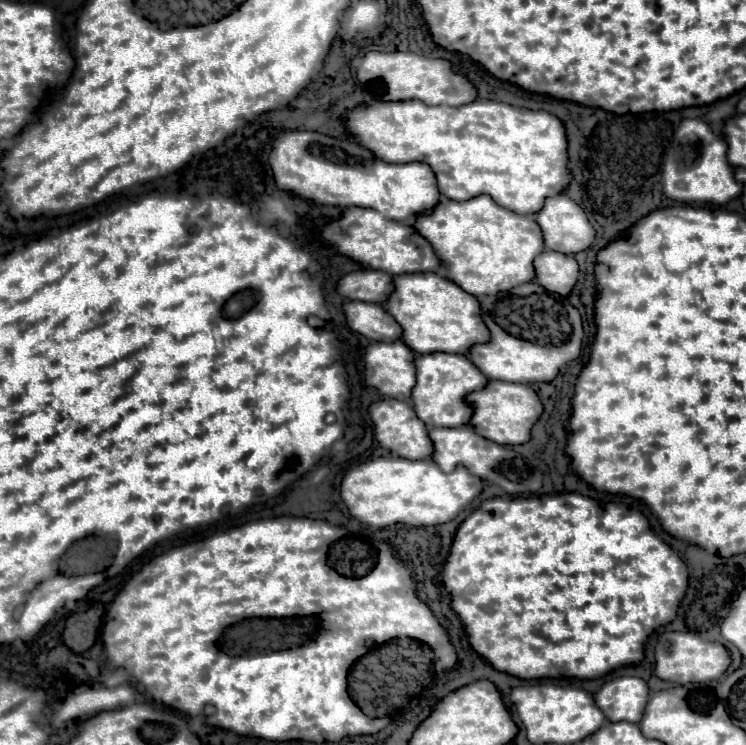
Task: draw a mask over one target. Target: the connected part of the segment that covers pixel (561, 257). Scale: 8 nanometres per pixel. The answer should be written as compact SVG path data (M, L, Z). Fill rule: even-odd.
M544 250L534 258L534 280L552 294L568 296L578 280L578 264L572 256Z

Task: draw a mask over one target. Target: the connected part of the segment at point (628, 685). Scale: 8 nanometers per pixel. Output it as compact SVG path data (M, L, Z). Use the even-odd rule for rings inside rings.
M622 676L606 682L594 700L610 722L640 722L648 702L648 686L642 678Z

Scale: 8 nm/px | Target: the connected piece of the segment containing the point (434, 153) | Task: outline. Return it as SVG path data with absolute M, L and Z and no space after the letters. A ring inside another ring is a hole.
M374 100L354 108L344 126L360 146L384 162L426 162L434 170L438 192L450 200L470 200L488 194L496 204L516 214L534 214L542 208L544 198L560 194L570 180L566 170L566 130L554 114L544 110L534 112L492 100L474 100L462 108L426 106L420 100ZM454 110L460 112L460 118L454 116Z

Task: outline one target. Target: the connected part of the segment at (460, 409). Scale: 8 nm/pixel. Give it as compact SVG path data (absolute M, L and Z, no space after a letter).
M418 354L414 358L416 386L412 390L412 408L416 416L428 426L456 428L468 424L472 408L464 402L464 396L472 390L480 390L486 384L486 376L464 354Z

